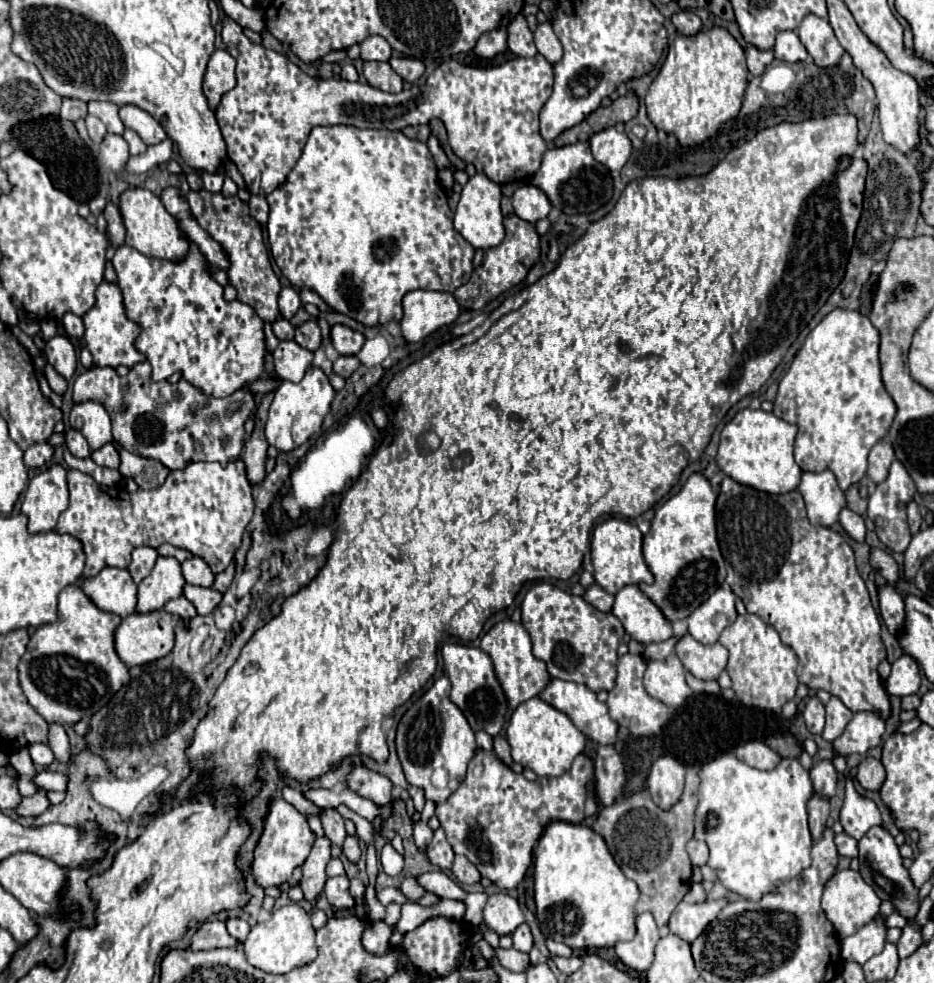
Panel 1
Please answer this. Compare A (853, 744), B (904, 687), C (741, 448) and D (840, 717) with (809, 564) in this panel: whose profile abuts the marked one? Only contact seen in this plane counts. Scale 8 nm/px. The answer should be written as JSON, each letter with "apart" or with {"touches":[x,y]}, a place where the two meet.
{"A":{"touches":[871,711]},"B":{"touches":[885,688]},"C":{"touches":[758,489]},"D":{"touches":[843,703]}}

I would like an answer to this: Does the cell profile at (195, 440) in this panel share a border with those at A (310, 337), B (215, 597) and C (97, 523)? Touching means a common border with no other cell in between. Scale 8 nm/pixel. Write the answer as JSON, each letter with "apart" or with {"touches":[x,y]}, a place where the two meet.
{"A":"apart","B":"apart","C":{"touches":[207,461]}}

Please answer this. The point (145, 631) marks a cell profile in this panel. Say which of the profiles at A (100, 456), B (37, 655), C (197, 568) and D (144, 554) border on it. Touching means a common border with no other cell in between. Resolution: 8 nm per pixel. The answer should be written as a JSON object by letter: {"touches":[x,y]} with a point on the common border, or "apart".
{"A":"apart","B":{"touches":[115,648]},"C":"apart","D":"apart"}

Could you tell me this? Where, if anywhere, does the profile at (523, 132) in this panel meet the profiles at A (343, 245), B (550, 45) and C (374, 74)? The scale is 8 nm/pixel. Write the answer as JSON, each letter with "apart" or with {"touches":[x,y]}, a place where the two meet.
{"A":{"touches":[328,126]},"B":{"touches":[545,58]},"C":{"touches":[382,89]}}

